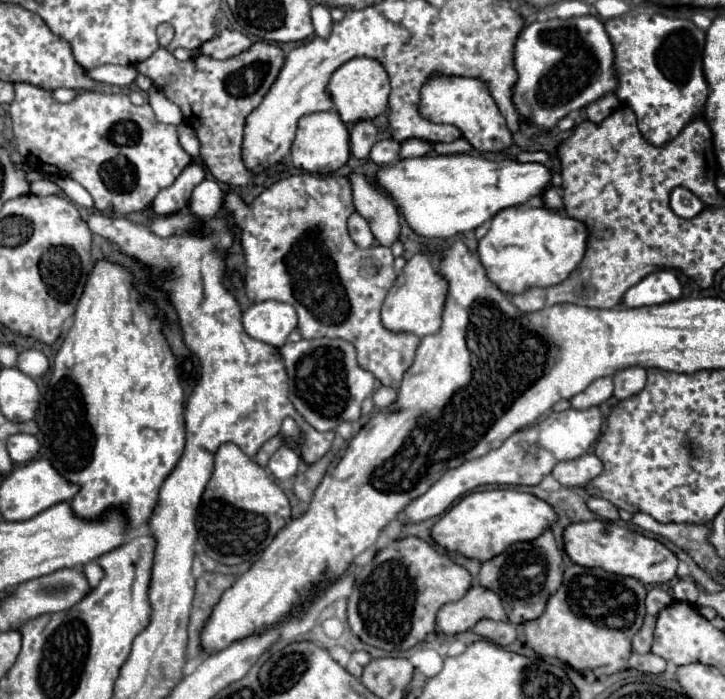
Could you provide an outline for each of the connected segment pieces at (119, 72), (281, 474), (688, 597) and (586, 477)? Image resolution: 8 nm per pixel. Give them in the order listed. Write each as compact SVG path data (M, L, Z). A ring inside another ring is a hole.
M105 64L105 66L97 66L91 70L85 70L85 74L95 80L95 82L105 82L105 84L115 84L115 86L127 86L135 80L135 66L113 66L113 64Z
M281 446L271 458L269 458L269 464L267 464L267 470L271 470L271 474L277 478L277 480L283 480L283 478L291 478L297 474L297 468L299 468L299 452L297 450L291 450L287 446Z
M691 578L675 580L673 586L671 586L671 590L673 590L673 596L675 596L677 602L689 602L689 604L697 602L699 588L697 588L697 584Z
M583 454L579 458L573 460L565 460L559 462L551 476L567 488L575 488L575 486L585 486L591 478L599 476L603 472L603 464L599 462L599 458L595 454Z

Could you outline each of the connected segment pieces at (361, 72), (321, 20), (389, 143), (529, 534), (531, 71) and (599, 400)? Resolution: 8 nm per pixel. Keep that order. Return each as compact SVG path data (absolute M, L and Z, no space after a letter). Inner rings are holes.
M353 58L345 62L341 68L337 68L327 84L327 94L331 96L337 114L341 120L347 122L359 122L359 120L373 120L381 112L387 110L387 98L389 98L389 78L383 66L371 58Z
M315 4L313 10L311 10L311 16L313 16L313 26L315 26L315 34L319 38L327 38L331 34L331 26L333 26L333 20L331 20L331 14L329 14L329 8L323 6L323 4Z
M379 140L373 148L371 148L371 160L379 166L385 166L385 164L391 164L399 158L399 150L401 150L401 144L395 142L395 140Z
M481 485L477 489L473 491L483 491L485 492L470 492L467 493L467 496L463 496L449 512L445 512L443 514L443 518L433 526L433 540L439 544L439 546L443 546L443 548L447 548L447 550L451 550L451 552L457 552L457 554L461 554L461 556L467 556L467 558L475 558L475 560L479 560L479 562L485 562L485 560L491 560L493 556L497 556L497 554L501 554L507 546L511 546L511 544L515 544L515 542L531 542L531 540L535 540L535 538L539 538L547 528L551 528L551 524L555 524L557 522L557 512L553 510L553 506L551 504L547 504L545 500L541 500L541 498L537 498L537 496L533 496L533 492L531 492L531 488L533 486L515 486L506 485L501 486L505 487L505 490L501 490L501 488L497 488L497 490L488 490L489 486L498 486L498 485Z
M595 16L533 22L521 30L513 50L517 82L513 104L525 122L551 130L569 112L579 110L615 90L613 46Z
M599 378L591 382L581 394L571 398L573 408L591 408L607 402L613 396L613 380L611 378Z

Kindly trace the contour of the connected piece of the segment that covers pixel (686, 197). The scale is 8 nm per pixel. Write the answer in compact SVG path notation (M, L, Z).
M675 188L671 194L671 208L681 218L695 218L699 212L703 212L705 206L687 188Z

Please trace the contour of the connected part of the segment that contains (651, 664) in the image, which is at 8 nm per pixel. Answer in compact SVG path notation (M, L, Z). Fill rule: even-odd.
M633 652L631 658L629 658L629 662L627 662L627 666L633 668L633 670L639 670L639 672L661 674L661 672L665 672L667 662L665 662L661 656L653 654L653 652L647 652L647 654L637 654L637 652Z

